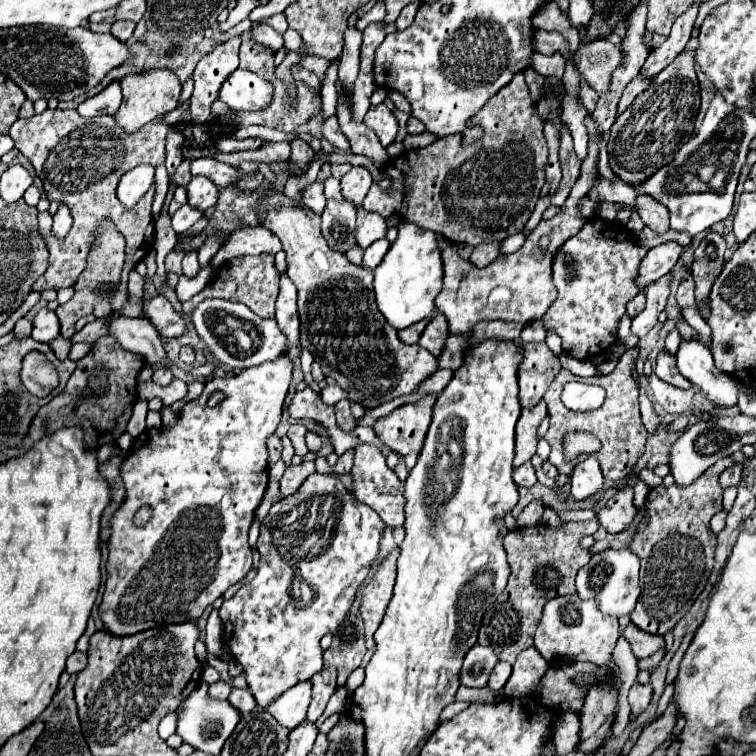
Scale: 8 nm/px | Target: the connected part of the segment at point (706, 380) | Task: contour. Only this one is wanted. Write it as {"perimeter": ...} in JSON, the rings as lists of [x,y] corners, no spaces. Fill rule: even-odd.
{"perimeter":[[[681,338],[679,350],[675,354],[679,372],[689,378],[703,394],[717,406],[737,404],[735,382],[723,372],[715,370],[711,350],[697,338]]]}

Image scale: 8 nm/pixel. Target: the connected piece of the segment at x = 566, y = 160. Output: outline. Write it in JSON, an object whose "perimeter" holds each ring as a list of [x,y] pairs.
{"perimeter":[[[563,124],[561,126],[561,148],[559,148],[559,160],[561,160],[561,170],[563,170],[563,178],[559,182],[559,188],[553,196],[555,206],[563,206],[563,202],[567,200],[567,194],[571,192],[571,186],[577,182],[579,178],[579,170],[581,170],[581,160],[573,150],[573,138],[569,128]]]}

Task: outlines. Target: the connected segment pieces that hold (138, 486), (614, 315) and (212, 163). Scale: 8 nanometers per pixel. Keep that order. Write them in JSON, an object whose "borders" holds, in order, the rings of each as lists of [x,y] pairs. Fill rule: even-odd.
{"borders":[[[[283,354],[283,358],[277,358],[275,362],[265,362],[265,364],[259,364],[259,366],[253,366],[253,368],[245,368],[241,374],[235,374],[235,376],[229,376],[229,378],[215,378],[211,382],[205,384],[205,390],[203,394],[199,396],[199,404],[197,400],[193,402],[187,402],[185,408],[181,410],[181,416],[177,420],[175,426],[161,426],[161,428],[151,428],[151,430],[145,430],[141,432],[137,438],[135,438],[135,446],[131,446],[123,466],[121,466],[121,476],[123,476],[123,482],[125,482],[125,488],[127,488],[127,498],[125,498],[125,504],[117,510],[117,514],[111,518],[111,528],[113,528],[113,534],[109,538],[109,560],[107,560],[107,582],[105,582],[105,594],[103,594],[103,602],[99,606],[99,614],[101,614],[101,620],[105,624],[105,628],[115,634],[115,636],[127,636],[127,634],[135,634],[135,632],[141,632],[141,630],[147,630],[147,628],[153,628],[157,624],[171,624],[171,622],[187,622],[187,620],[197,620],[203,610],[213,604],[229,586],[233,586],[235,582],[239,582],[241,578],[247,576],[247,572],[251,570],[251,564],[253,564],[253,558],[251,558],[251,546],[247,542],[247,532],[249,532],[249,526],[253,522],[253,516],[255,516],[255,508],[259,506],[263,494],[265,494],[265,488],[267,488],[267,482],[269,482],[269,470],[267,470],[267,446],[265,446],[265,440],[275,432],[279,420],[281,420],[281,406],[283,406],[283,400],[287,396],[287,390],[289,390],[289,382],[291,382],[291,372],[293,372],[293,362],[287,354]],[[219,390],[225,394],[225,400],[215,406],[215,408],[209,408],[207,406],[207,400],[209,396]],[[149,504],[153,508],[153,518],[145,524],[145,526],[135,526],[133,524],[133,514],[141,508]]],[[[587,218],[583,230],[557,250],[553,260],[557,298],[541,322],[545,330],[557,332],[563,340],[565,354],[577,360],[589,360],[603,354],[617,340],[617,326],[625,314],[625,304],[639,292],[635,278],[645,254],[647,248],[637,244],[625,226],[609,224],[603,218]]],[[[203,156],[203,158],[193,160],[193,164],[191,164],[191,174],[193,174],[193,176],[203,174],[203,176],[207,176],[209,180],[213,180],[219,188],[235,186],[237,180],[239,180],[235,166],[223,164],[223,162],[219,162],[217,158],[213,158],[213,156]]]]}

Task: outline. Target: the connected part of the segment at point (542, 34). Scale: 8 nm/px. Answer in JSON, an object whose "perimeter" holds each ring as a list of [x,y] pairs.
{"perimeter":[[[533,28],[533,50],[541,52],[541,54],[553,54],[553,52],[561,50],[561,54],[567,56],[569,44],[559,32],[547,32],[547,30]]]}

